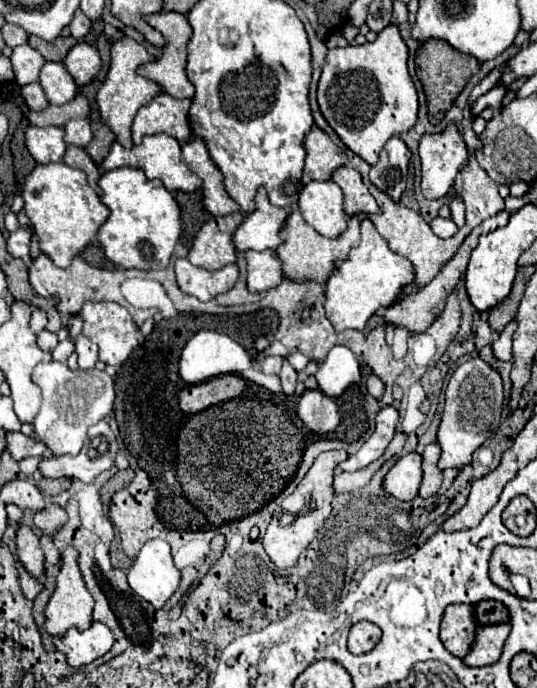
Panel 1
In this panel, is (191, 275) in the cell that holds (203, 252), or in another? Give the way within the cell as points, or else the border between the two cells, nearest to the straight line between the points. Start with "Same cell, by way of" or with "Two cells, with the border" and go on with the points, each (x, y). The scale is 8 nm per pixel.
Two cells, with the border (185, 255), (194, 266), (199, 266), (209, 271), (220, 270), (220, 268), (228, 264), (236, 263)

